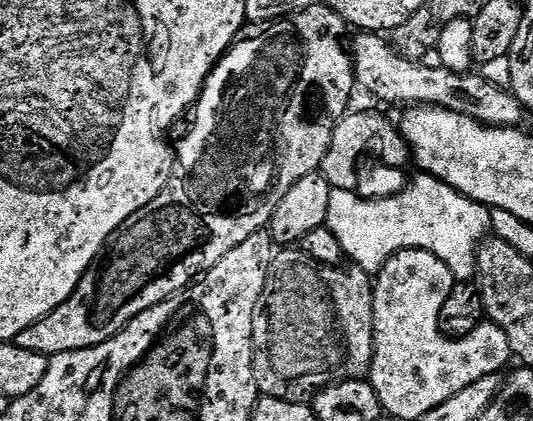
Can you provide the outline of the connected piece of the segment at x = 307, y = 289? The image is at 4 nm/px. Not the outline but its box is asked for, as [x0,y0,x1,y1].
[252,249,374,403]

